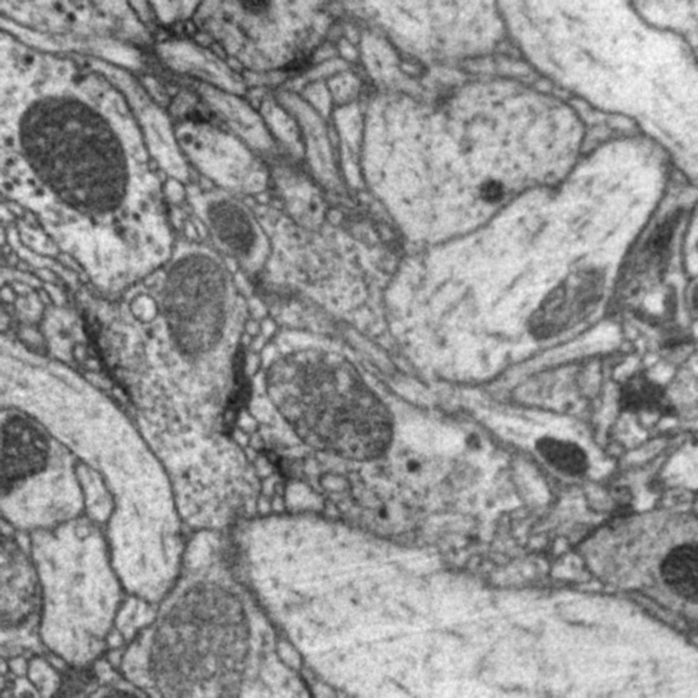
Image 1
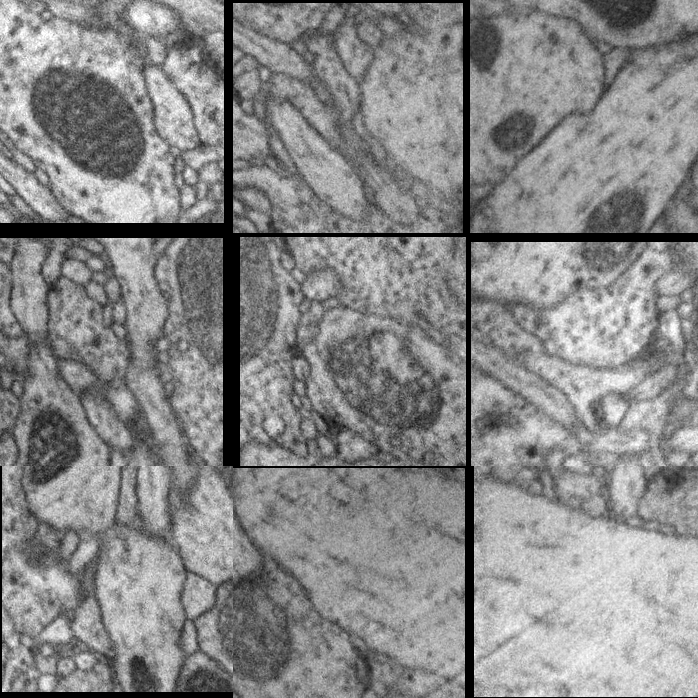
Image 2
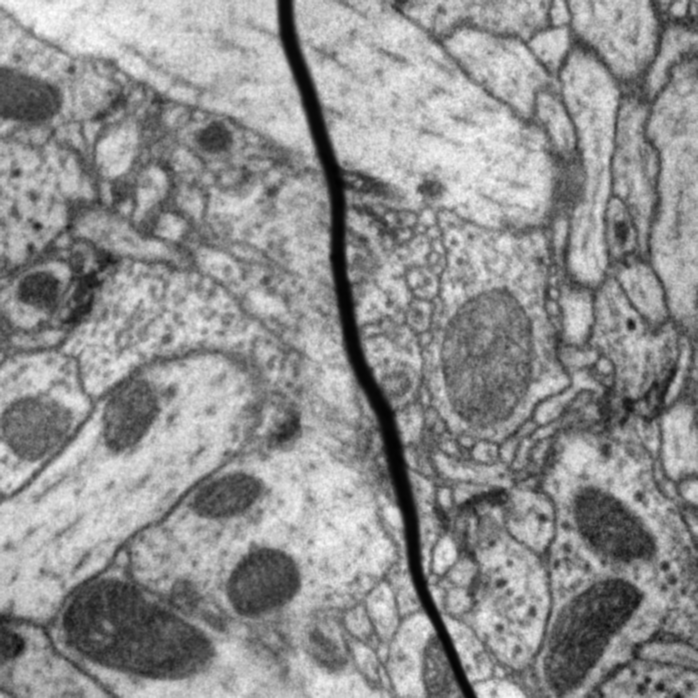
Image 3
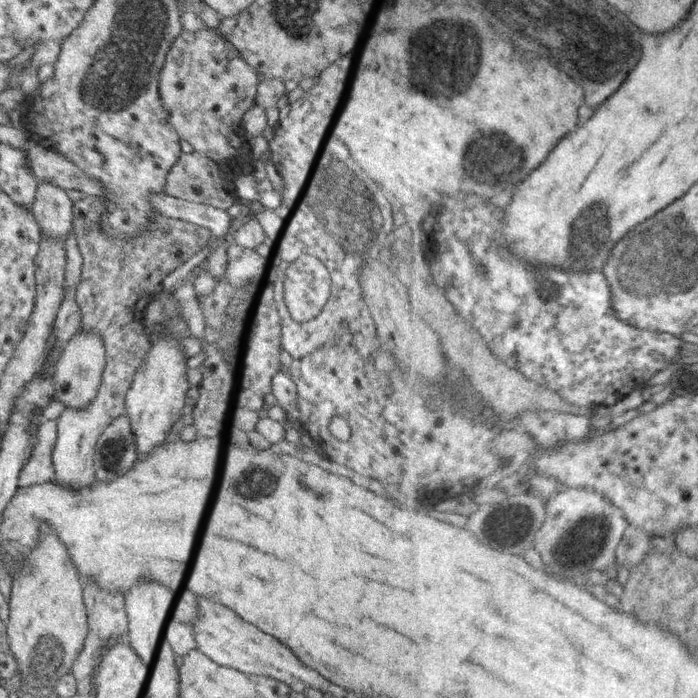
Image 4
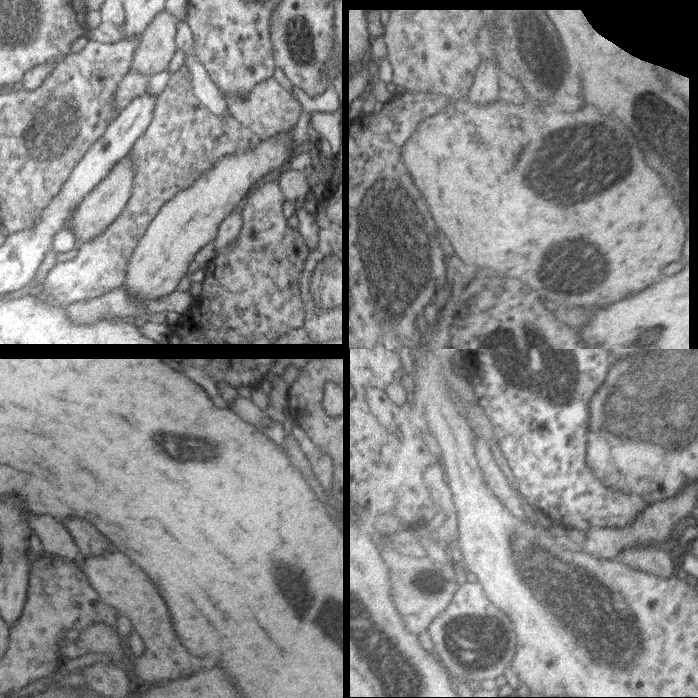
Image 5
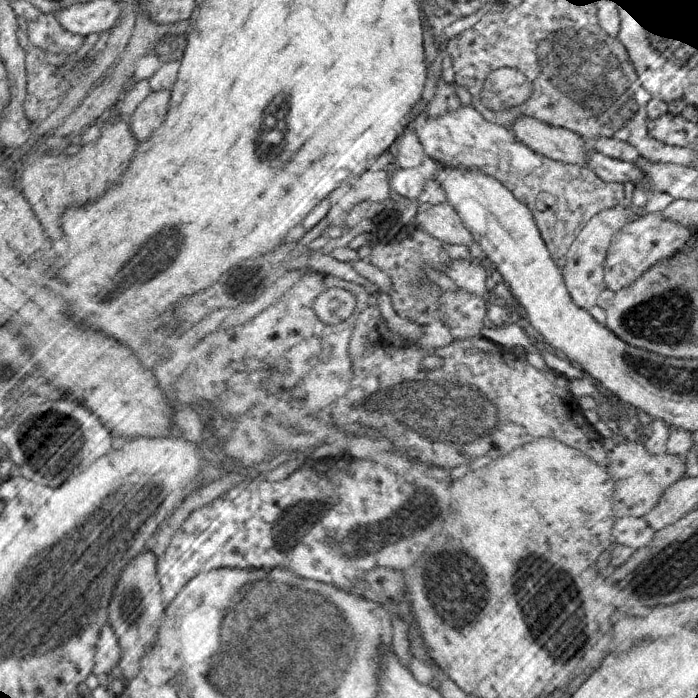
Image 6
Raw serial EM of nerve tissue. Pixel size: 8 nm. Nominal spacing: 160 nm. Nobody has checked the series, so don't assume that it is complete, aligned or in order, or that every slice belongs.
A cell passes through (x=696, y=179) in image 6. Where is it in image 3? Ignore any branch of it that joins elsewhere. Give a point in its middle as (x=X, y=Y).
(x=681, y=452)

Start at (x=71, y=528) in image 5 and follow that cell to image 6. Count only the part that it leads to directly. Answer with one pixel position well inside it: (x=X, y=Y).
(x=148, y=114)

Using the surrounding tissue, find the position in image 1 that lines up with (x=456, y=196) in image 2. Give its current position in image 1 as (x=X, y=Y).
(x=436, y=240)

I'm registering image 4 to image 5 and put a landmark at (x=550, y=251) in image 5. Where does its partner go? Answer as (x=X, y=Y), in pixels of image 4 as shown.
(x=466, y=139)

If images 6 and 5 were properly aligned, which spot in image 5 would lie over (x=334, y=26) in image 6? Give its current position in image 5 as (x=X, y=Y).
(x=22, y=387)

